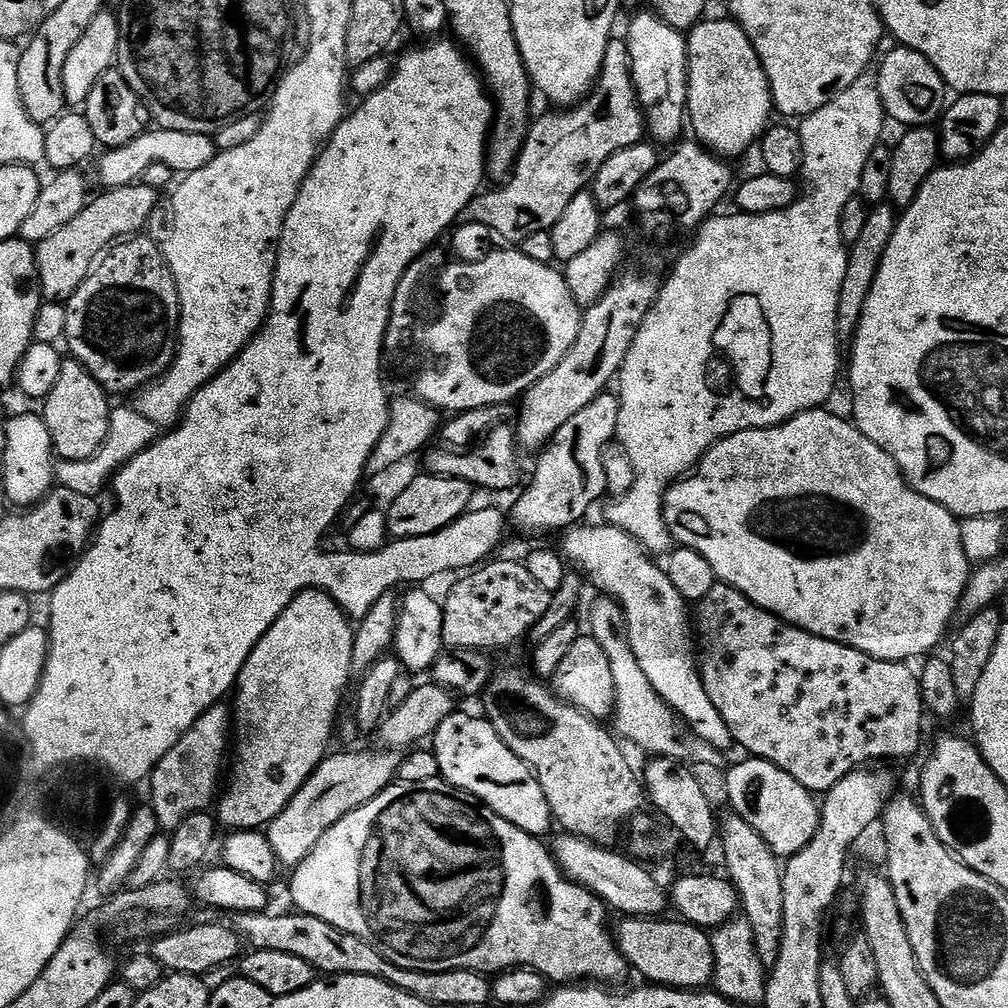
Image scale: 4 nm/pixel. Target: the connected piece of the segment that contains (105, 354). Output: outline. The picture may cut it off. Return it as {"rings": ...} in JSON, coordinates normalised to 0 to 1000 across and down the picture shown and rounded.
{"rings":[[[136,232],[130,236],[124,237],[122,240],[116,241],[114,245],[110,247],[92,265],[88,270],[85,277],[81,280],[81,284],[77,284],[77,288],[65,299],[65,327],[63,328],[63,340],[67,341],[70,356],[75,357],[89,372],[91,372],[96,379],[101,382],[103,388],[108,391],[114,391],[123,393],[128,391],[134,391],[139,386],[150,381],[153,377],[158,377],[164,369],[167,368],[167,362],[170,361],[171,356],[175,353],[175,342],[173,340],[173,330],[176,325],[179,324],[179,297],[177,296],[177,288],[175,287],[175,281],[173,276],[169,272],[167,263],[163,260],[163,251],[160,243],[155,242],[149,235],[143,234],[144,232]]]}

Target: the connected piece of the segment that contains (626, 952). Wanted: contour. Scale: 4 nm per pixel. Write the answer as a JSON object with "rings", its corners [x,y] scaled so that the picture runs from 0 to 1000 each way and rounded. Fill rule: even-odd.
{"rings":[[[619,911],[609,928],[615,944],[624,957],[640,968],[640,973],[661,980],[698,982],[707,975],[710,967],[705,928],[699,922],[684,917],[678,912]]]}

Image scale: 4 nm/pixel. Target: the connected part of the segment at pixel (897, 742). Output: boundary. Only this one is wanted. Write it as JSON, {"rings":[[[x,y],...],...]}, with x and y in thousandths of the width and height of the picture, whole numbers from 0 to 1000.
{"rings":[[[711,578],[690,600],[690,613],[688,609],[688,635],[692,640],[692,660],[694,673],[699,681],[700,688],[708,698],[710,704],[723,721],[731,739],[739,742],[743,751],[750,751],[764,755],[769,760],[780,765],[807,788],[819,788],[830,778],[835,776],[843,767],[850,765],[860,754],[873,754],[876,750],[882,750],[885,754],[901,754],[913,742],[913,733],[917,730],[917,710],[919,703],[913,688],[913,673],[908,666],[904,667],[900,658],[892,655],[872,655],[855,645],[847,645],[841,639],[835,639],[832,635],[820,635],[814,631],[804,629],[795,623],[789,623],[769,611],[767,607],[761,607],[753,603],[751,599],[745,599],[732,585],[728,585],[723,579]]]}

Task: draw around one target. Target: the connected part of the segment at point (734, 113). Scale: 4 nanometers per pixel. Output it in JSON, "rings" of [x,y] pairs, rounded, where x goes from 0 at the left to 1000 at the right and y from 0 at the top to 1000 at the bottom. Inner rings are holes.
{"rings":[[[699,19],[681,36],[681,123],[703,152],[714,157],[734,155],[763,126],[765,92],[748,59],[744,42],[729,20]]]}

